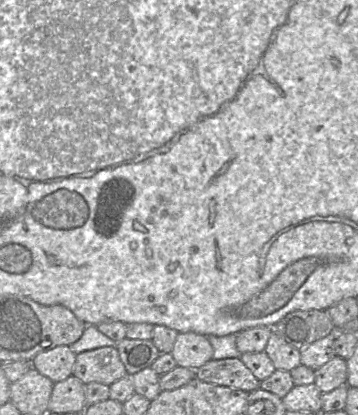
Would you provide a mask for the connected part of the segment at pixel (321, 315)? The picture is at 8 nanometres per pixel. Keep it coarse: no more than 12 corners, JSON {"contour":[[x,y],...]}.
{"contour":[[297,310],[273,331],[297,348],[336,333],[326,310]]}

